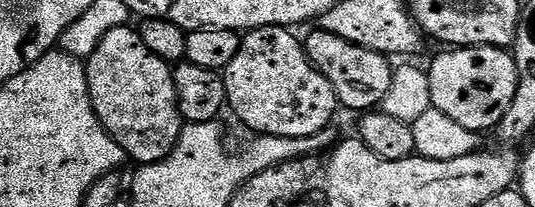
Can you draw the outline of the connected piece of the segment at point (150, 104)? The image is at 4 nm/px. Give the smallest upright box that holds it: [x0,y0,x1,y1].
[84,26,183,166]

